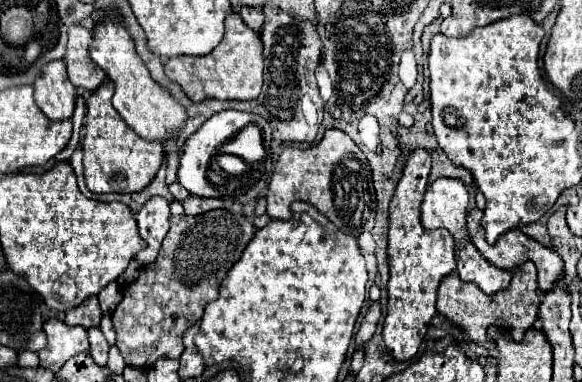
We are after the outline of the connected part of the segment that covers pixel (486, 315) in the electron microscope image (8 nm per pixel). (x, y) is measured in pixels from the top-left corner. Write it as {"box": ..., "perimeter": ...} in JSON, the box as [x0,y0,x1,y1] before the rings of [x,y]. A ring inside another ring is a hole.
{"box":[436,261,540,345],"perimeter":[[[526,261],[520,265],[520,271],[514,273],[510,287],[504,291],[498,291],[494,295],[486,295],[476,285],[464,283],[456,273],[444,277],[440,281],[440,287],[438,287],[436,309],[444,317],[448,317],[450,321],[460,325],[468,333],[470,341],[484,345],[486,343],[486,325],[492,325],[496,319],[504,319],[504,323],[508,325],[508,329],[512,333],[512,339],[522,341],[524,333],[536,321],[538,305],[540,305],[540,295],[538,295],[538,283],[536,283],[536,267],[532,261]]]}

